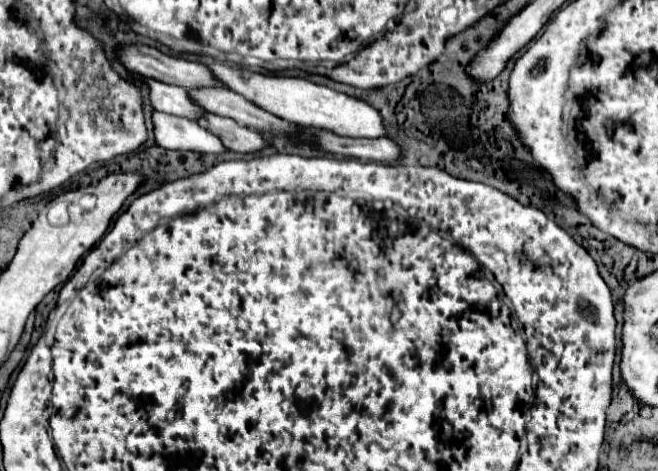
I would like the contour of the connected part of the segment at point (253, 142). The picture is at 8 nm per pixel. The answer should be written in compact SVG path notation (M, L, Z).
M204 112L202 114L202 126L212 132L214 136L218 136L222 140L222 144L228 150L234 152L258 152L262 148L268 146L266 140L262 140L262 136L246 126L240 126L238 122L234 122L232 118L224 118L224 116L216 116L212 112Z

